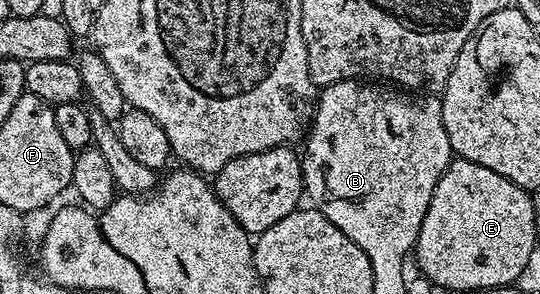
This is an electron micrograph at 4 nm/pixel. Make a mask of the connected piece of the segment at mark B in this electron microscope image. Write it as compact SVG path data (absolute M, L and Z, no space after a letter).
M350 80L339 84L331 84L320 91L315 103L311 129L307 134L308 138L309 143L306 144L305 154L303 150L303 157L301 158L301 171L305 177L305 194L308 201L310 198L313 201L310 203L316 210L323 216L327 216L327 220L331 220L331 224L335 224L335 228L339 228L339 232L343 232L343 236L347 236L347 240L354 242L365 253L371 264L373 275L395 273L404 264L405 257L408 254L410 257L411 251L416 247L419 228L423 224L423 216L427 216L431 196L435 192L443 172L455 158L451 148L451 140L447 136L447 128L443 124L440 97L424 92L402 92L400 89L390 88L385 84L374 84L369 80Z

